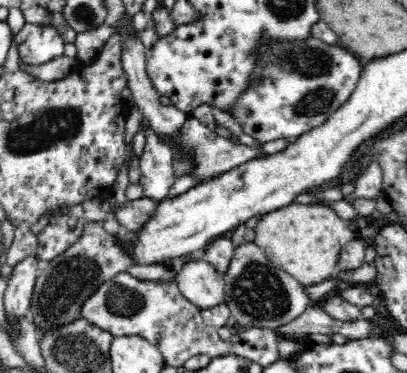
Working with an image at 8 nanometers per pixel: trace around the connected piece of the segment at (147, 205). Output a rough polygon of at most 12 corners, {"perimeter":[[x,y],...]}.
{"perimeter":[[142,196],[114,208],[114,215],[134,233],[144,228],[158,202]]}

